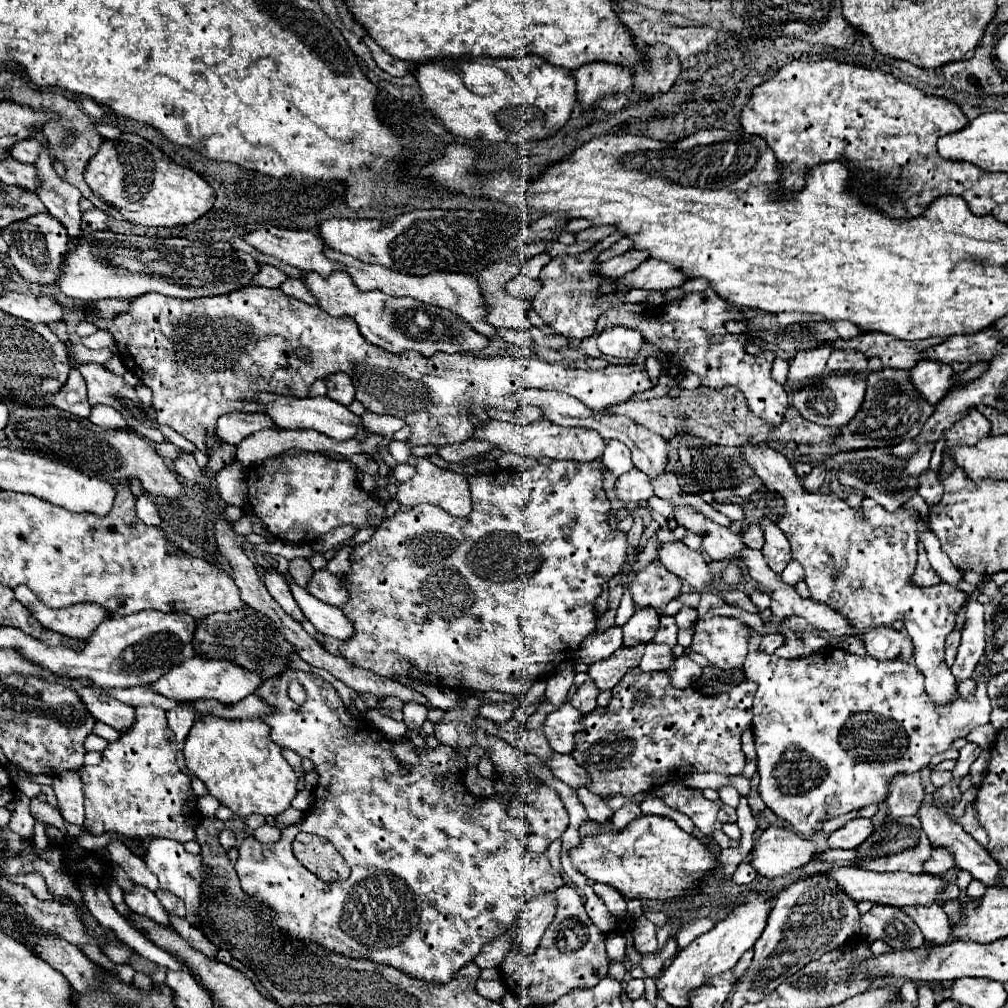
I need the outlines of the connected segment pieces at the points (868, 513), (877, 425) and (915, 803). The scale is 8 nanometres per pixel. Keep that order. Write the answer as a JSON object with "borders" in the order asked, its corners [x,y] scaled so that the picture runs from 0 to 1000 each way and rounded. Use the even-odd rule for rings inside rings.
{"borders":[[[[756,441],[756,443],[738,443],[736,451],[744,459],[744,463],[750,467],[750,471],[760,479],[760,483],[764,487],[772,487],[778,493],[778,505],[774,507],[770,521],[778,527],[778,531],[782,533],[782,537],[786,541],[786,555],[792,557],[800,566],[798,576],[806,588],[806,594],[829,604],[849,624],[885,620],[889,614],[895,614],[907,636],[909,662],[919,672],[919,688],[931,701],[940,699],[950,689],[950,684],[948,684],[946,670],[935,658],[937,656],[937,636],[938,636],[940,628],[946,624],[949,608],[956,601],[960,589],[937,577],[924,582],[903,580],[903,572],[907,568],[907,557],[909,557],[907,551],[909,551],[909,541],[911,541],[909,517],[907,517],[911,507],[889,505],[887,509],[883,509],[877,503],[873,503],[867,495],[859,493],[853,501],[857,513],[851,515],[851,505],[841,503],[835,493],[815,491],[815,489],[804,491],[804,489],[796,487],[792,471],[788,469],[782,455],[774,447],[762,443],[762,441]],[[827,568],[831,568],[831,574],[825,574]]],[[[873,366],[861,372],[861,384],[859,384],[859,396],[851,408],[851,412],[833,426],[833,432],[829,436],[831,445],[855,445],[855,443],[883,443],[889,439],[895,439],[899,436],[905,436],[911,432],[919,416],[927,410],[927,404],[919,400],[903,384],[901,368],[895,366]]],[[[893,769],[883,781],[881,797],[881,813],[909,809],[917,795],[917,781],[913,779],[913,769]]]]}

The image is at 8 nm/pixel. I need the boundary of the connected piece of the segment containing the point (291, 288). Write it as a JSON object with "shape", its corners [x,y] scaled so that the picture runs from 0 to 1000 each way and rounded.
{"shape":[[[286,275],[286,277],[278,283],[278,287],[280,287],[284,293],[288,293],[288,295],[294,295],[294,297],[298,297],[298,299],[302,299],[302,301],[313,303],[313,301],[312,301],[312,295],[308,293],[308,289],[304,289],[304,285],[302,285],[302,281],[300,281],[298,277]]]}

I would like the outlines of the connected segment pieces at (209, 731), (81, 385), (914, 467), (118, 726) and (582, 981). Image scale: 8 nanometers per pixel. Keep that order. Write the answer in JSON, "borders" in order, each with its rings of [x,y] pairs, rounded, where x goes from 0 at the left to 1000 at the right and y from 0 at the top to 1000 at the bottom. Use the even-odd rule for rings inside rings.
{"borders":[[[[206,707],[196,709],[183,735],[183,751],[187,765],[192,767],[198,775],[202,775],[208,789],[212,789],[220,799],[228,801],[236,811],[246,811],[248,807],[256,807],[262,811],[276,809],[288,801],[288,795],[296,787],[296,771],[286,759],[286,755],[280,751],[280,741],[276,741],[268,733],[268,721],[260,713],[220,713]]],[[[69,368],[69,374],[65,378],[65,382],[62,384],[60,390],[52,392],[48,396],[48,400],[52,400],[54,404],[60,404],[63,408],[69,408],[77,414],[87,416],[89,414],[89,400],[85,396],[85,380],[81,376],[81,372],[77,372],[77,368]]],[[[927,441],[917,443],[915,447],[911,447],[911,449],[909,449],[909,451],[907,451],[907,453],[901,457],[901,461],[899,461],[899,471],[901,471],[901,473],[909,475],[909,473],[911,473],[915,467],[919,467],[919,465],[921,465],[925,445],[927,445]]],[[[91,680],[79,682],[77,689],[87,701],[87,705],[93,709],[93,713],[113,721],[119,727],[129,723],[129,717],[133,715],[133,701],[109,691],[107,688],[93,684]]],[[[558,878],[552,882],[552,908],[540,926],[534,941],[526,949],[518,951],[500,951],[496,957],[498,973],[502,981],[514,989],[524,989],[528,995],[550,993],[569,979],[587,979],[603,965],[603,947],[601,947],[601,928],[593,924],[583,906],[579,904],[577,890],[569,880]]]]}

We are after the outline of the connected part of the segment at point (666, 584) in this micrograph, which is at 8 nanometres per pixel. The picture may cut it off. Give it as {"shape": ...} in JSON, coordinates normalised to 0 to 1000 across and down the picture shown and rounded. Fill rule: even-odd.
{"shape":[[[649,557],[627,576],[629,602],[649,602],[651,606],[657,606],[675,588],[675,582],[677,576],[655,557]]]}

